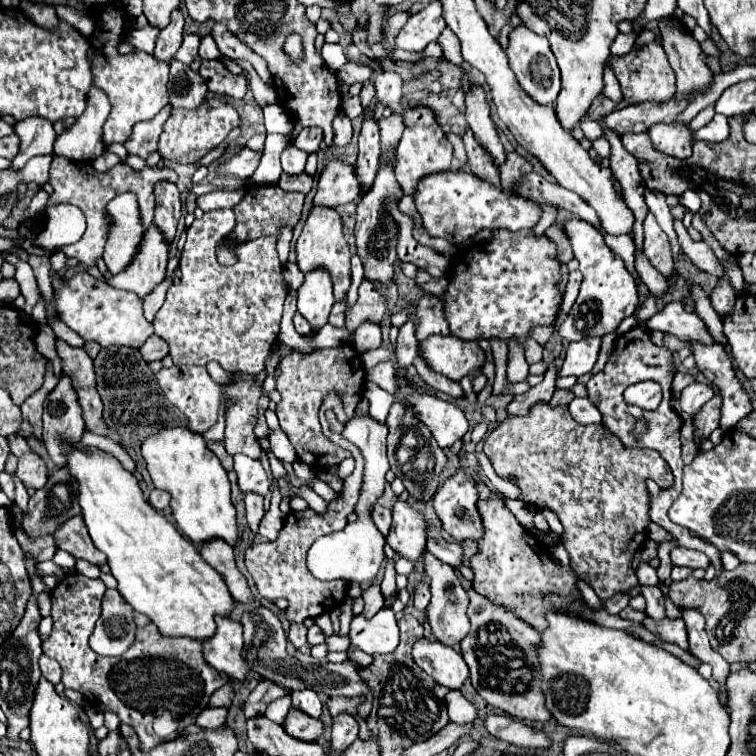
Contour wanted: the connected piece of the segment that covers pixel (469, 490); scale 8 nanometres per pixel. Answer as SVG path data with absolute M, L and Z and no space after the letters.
M459 467L441 483L433 505L443 529L455 541L479 541L483 537L483 519L479 515L477 501L477 481L467 473L467 469Z

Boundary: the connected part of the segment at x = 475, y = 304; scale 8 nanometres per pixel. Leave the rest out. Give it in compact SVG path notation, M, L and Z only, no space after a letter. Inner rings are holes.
M495 231L493 239L481 245L483 255L463 255L457 259L457 265L451 265L449 271L449 289L443 295L445 315L451 327L451 335L461 339L477 339L477 337L499 337L507 341L509 337L517 337L519 341L527 339L527 333L535 325L551 325L557 305L561 303L561 295L555 289L559 281L559 263L555 261L555 243L551 239L535 237L531 231Z

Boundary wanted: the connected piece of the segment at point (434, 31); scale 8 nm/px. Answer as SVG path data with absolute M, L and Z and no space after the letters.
M433 1L423 11L409 17L405 27L395 37L395 47L421 53L427 47L427 43L439 37L443 29L445 29L445 21L441 15L441 3Z

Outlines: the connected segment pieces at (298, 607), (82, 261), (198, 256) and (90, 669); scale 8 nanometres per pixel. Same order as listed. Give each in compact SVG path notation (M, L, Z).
M331 391L331 395L327 395L327 399L323 399L323 407L319 411L319 419L321 419L325 437L331 439L333 443L339 443L339 447L349 449L353 453L353 459L355 459L353 473L343 481L343 489L337 493L337 499L327 503L327 511L325 513L317 513L313 509L293 511L293 513L289 513L285 517L285 525L281 527L279 537L275 541L253 545L245 553L245 565L247 565L247 571L251 573L251 577L253 577L255 585L257 585L257 591L265 599L269 599L269 601L273 601L277 597L283 597L283 599L289 601L289 605L285 609L285 617L287 617L289 623L293 623L293 621L301 623L307 617L315 618L317 615L328 613L334 607L332 605L335 603L335 598L331 591L334 589L335 583L319 581L319 579L315 579L311 575L311 571L307 569L307 551L309 551L311 543L317 537L333 533L333 531L339 531L341 527L345 527L347 515L349 515L349 511L353 511L351 507L355 507L355 499L359 499L359 487L363 483L363 455L361 455L361 451L351 441L347 441L343 435L337 435L337 433L329 431L329 425L327 425L325 415L323 415L325 409L333 409L337 419L347 423L347 417L343 413L343 403L339 401L339 395L335 395L335 391Z
M53 155L53 161L51 161L51 169L49 169L49 183L53 187L53 193L49 195L49 201L47 201L47 209L55 203L69 203L69 205L75 205L83 211L83 215L87 217L87 231L83 235L81 241L77 241L75 245L67 245L59 251L63 251L67 257L77 257L79 259L79 265L77 267L71 267L67 269L67 272L63 276L66 281L71 275L77 275L79 271L87 271L89 267L93 267L97 263L99 257L103 257L103 247L107 243L107 227L111 227L109 219L107 219L107 203L111 199L115 199L115 195L121 195L121 193L127 193L127 191L133 191L139 199L139 213L141 213L141 223L143 227L147 229L151 223L153 223L153 207L155 207L155 197L153 197L153 183L159 181L159 179L165 179L165 181L171 181L175 183L177 181L177 173L169 167L165 169L143 169L143 171L135 171L131 169L127 163L119 163L115 165L113 169L105 171L105 173L99 173L93 169L91 163L85 163L85 161L71 161L71 159L65 159L65 157L57 157Z
M213 209L205 211L203 217L195 219L187 229L187 241L179 259L181 279L169 287L167 299L153 319L155 333L169 343L169 355L173 357L175 365L207 365L209 361L217 361L225 371L245 371L253 375L265 369L271 343L279 335L283 301L289 287L283 279L283 267L277 259L275 235L237 245L237 263L233 267L221 267L217 263L215 247L233 227L235 215L231 209Z
M69 573L57 583L51 591L53 631L43 641L43 653L61 665L61 683L67 689L83 693L97 711L117 713L121 723L135 729L139 735L139 747L147 753L163 743L163 739L153 731L153 721L159 715L167 711L169 715L175 715L177 735L183 735L187 727L195 725L199 711L205 709L205 695L211 695L229 679L203 659L199 641L159 635L153 623L137 629L135 643L121 657L103 657L91 651L87 641L99 619L105 589L107 587L101 579L89 579L79 573Z

